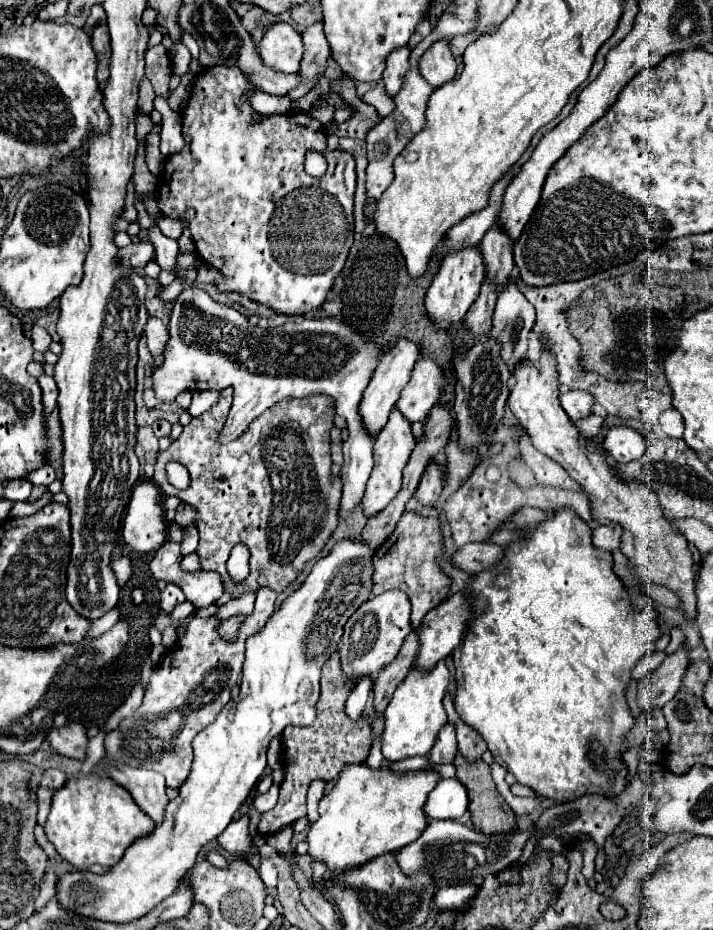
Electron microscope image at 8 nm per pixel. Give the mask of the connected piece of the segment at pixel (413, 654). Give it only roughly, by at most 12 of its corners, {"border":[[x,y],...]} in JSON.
{"border":[[417,631],[375,679],[375,709],[383,713],[417,659]]}

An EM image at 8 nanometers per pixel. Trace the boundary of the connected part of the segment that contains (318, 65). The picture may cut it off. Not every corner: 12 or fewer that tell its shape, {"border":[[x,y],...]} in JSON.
{"border":[[323,23],[307,27],[299,73],[305,83],[289,91],[299,99],[323,77],[331,49]]}

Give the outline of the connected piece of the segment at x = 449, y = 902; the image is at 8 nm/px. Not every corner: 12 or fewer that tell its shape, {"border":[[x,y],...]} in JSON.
{"border":[[473,883],[441,887],[435,891],[431,909],[459,907],[477,893]]}

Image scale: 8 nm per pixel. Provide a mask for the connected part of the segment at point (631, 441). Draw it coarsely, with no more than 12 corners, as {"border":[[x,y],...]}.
{"border":[[631,427],[609,429],[603,441],[613,463],[641,459],[647,443]]}

